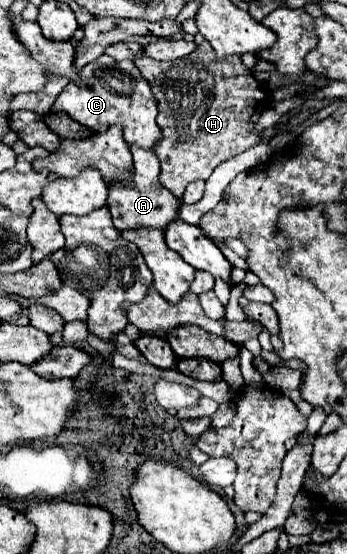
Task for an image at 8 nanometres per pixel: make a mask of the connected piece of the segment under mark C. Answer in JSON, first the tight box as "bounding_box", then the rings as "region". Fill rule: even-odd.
{"bounding_box":[51,54,161,150],"region":[[[101,54],[97,60],[93,60],[81,70],[81,80],[71,82],[57,96],[51,112],[67,112],[75,122],[91,130],[105,130],[111,124],[119,124],[123,126],[125,142],[137,144],[145,150],[151,150],[153,144],[159,142],[161,138],[161,128],[155,122],[157,102],[147,80],[139,76],[137,68],[135,68],[135,74],[131,74],[127,66],[119,62],[117,62],[117,68],[113,68],[113,58],[105,54]],[[115,90],[121,90],[121,94],[117,94]]]}

